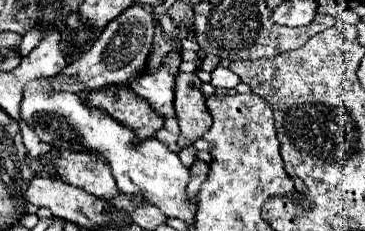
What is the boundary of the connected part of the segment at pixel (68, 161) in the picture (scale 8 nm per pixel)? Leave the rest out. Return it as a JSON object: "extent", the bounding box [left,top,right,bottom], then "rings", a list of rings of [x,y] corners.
{"extent":[55,151,119,199],"rings":[[[61,151],[61,159],[55,163],[59,167],[61,179],[69,185],[83,187],[87,193],[103,199],[111,199],[119,193],[109,167],[101,157],[93,153]]]}

